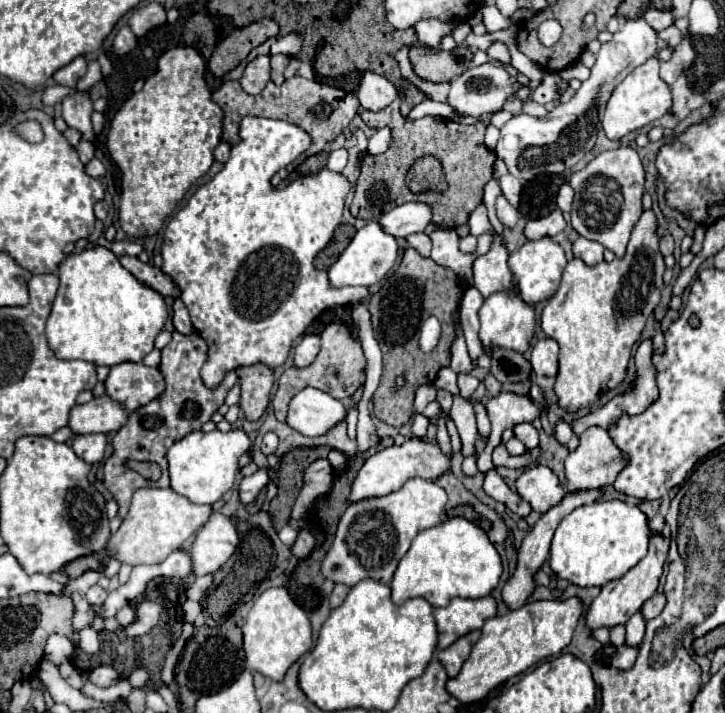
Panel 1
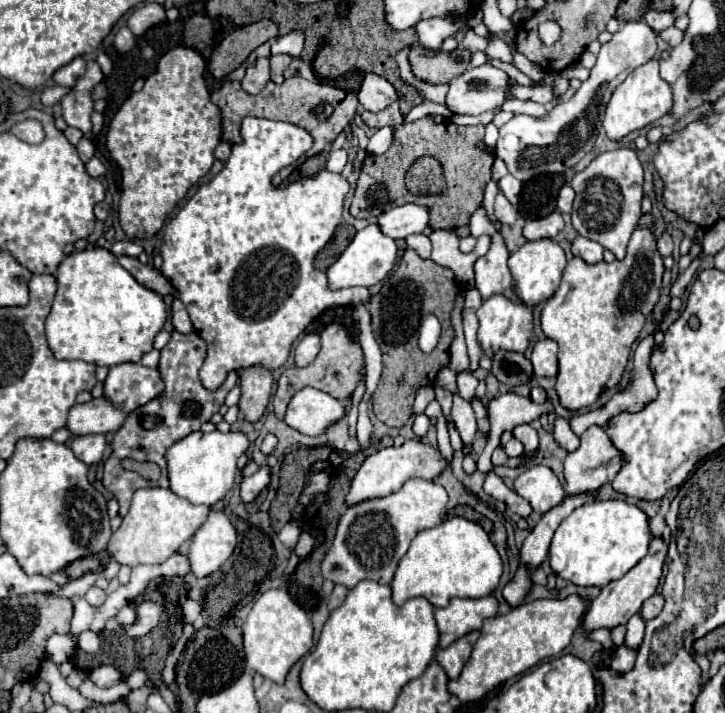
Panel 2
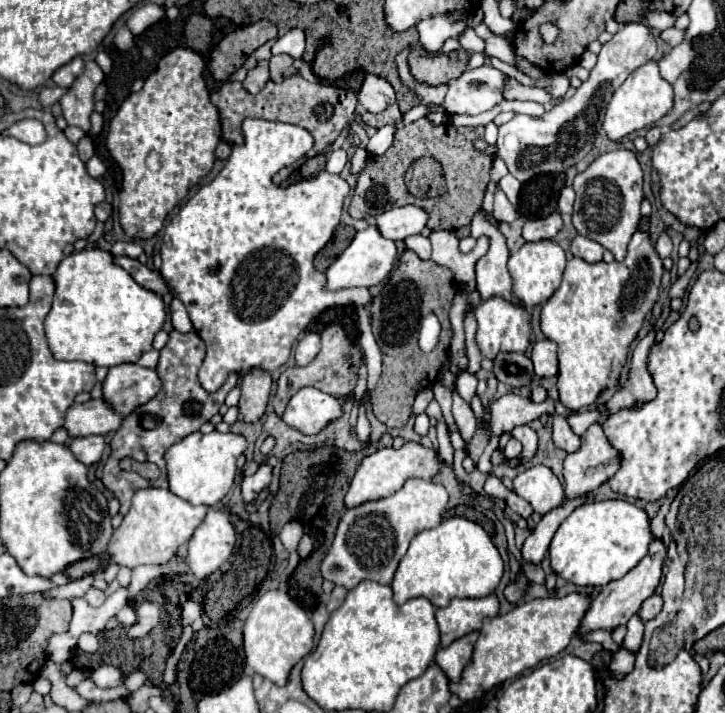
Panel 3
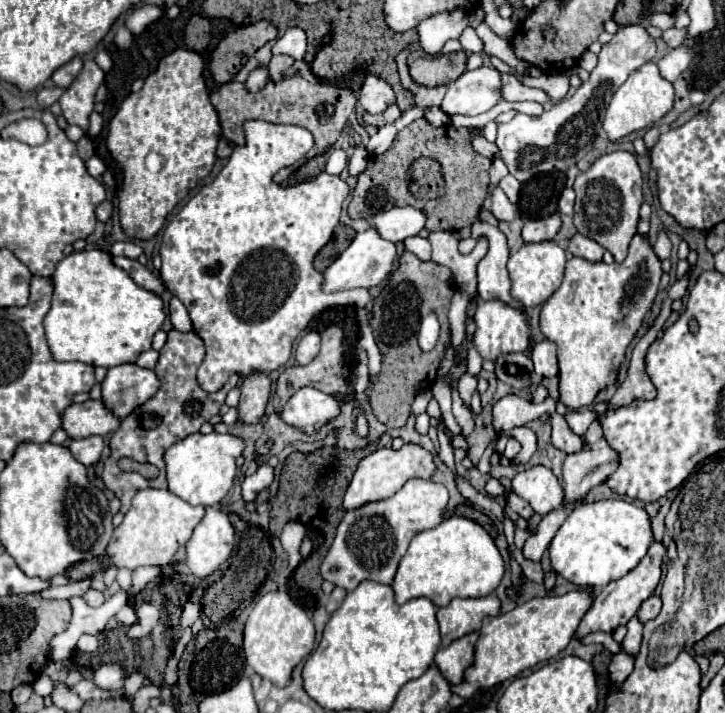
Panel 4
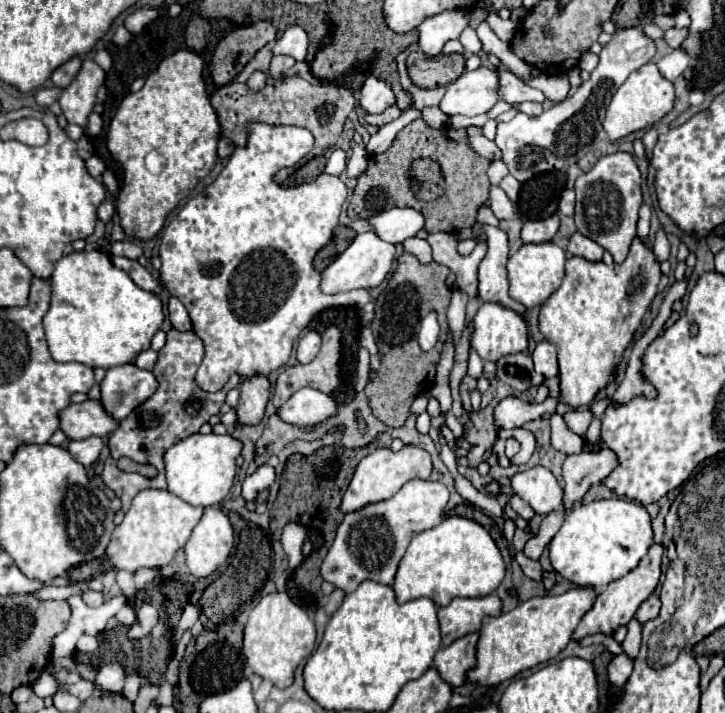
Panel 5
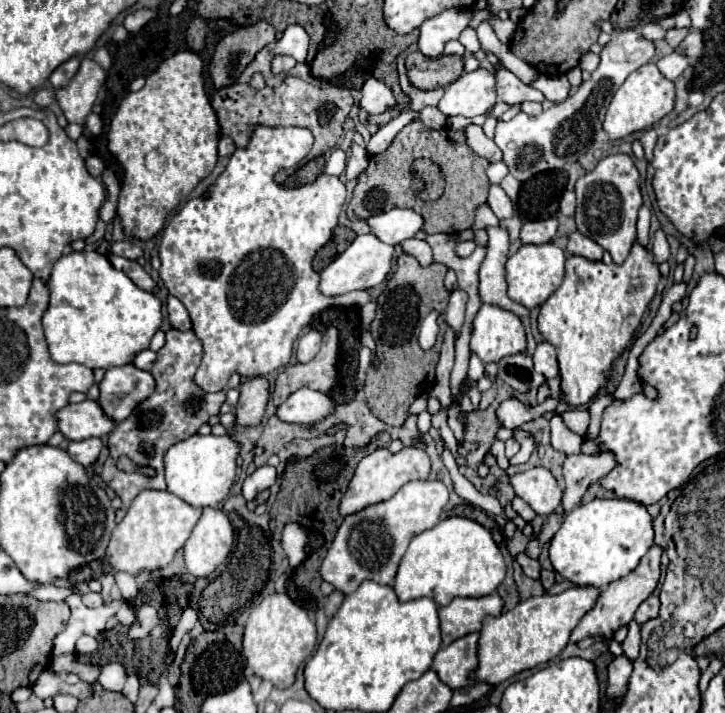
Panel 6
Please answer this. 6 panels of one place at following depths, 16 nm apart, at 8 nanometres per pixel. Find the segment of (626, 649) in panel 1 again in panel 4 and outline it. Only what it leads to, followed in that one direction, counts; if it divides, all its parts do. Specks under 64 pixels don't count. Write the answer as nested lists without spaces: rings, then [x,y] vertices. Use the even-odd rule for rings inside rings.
[[[620,650],[618,654],[614,654],[610,666],[608,666],[608,672],[610,672],[610,678],[620,682],[624,680],[624,676],[628,676],[634,668],[634,656],[628,654],[626,650]]]

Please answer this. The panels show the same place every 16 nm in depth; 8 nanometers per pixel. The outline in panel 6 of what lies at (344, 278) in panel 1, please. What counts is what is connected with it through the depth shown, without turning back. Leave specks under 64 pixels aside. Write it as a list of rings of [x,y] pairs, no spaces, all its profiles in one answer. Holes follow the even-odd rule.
[[[372,232],[356,236],[356,240],[332,262],[320,272],[320,292],[326,296],[334,294],[344,294],[352,292],[358,288],[374,288],[378,286],[390,272],[392,268],[392,258],[394,258],[394,246],[378,240]]]

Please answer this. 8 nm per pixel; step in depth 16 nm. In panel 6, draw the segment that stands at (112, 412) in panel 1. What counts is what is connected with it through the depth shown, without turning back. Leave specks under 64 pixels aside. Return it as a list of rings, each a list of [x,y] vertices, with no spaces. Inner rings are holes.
[[[96,400],[68,404],[58,414],[58,430],[68,440],[86,440],[90,436],[106,436],[116,428],[116,422],[106,416]]]

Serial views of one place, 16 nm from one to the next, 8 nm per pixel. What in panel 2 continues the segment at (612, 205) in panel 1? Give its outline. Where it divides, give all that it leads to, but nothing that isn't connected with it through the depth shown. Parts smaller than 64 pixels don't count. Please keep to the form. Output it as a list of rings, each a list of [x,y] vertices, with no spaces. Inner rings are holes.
[[[618,148],[602,152],[582,172],[576,172],[570,184],[576,192],[572,208],[572,226],[576,232],[588,240],[600,242],[604,248],[614,252],[616,258],[624,258],[632,228],[642,216],[644,170],[636,150]]]

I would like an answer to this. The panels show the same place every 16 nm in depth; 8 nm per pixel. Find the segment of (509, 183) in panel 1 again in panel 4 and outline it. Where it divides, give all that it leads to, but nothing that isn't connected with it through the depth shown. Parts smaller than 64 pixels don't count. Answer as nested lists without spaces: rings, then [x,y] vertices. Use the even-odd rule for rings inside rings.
[[[508,174],[508,176],[504,176],[502,180],[500,180],[500,184],[498,184],[502,190],[504,190],[504,194],[508,196],[508,200],[512,202],[512,204],[516,204],[518,202],[518,194],[520,194],[520,182],[512,176],[512,174]]]

